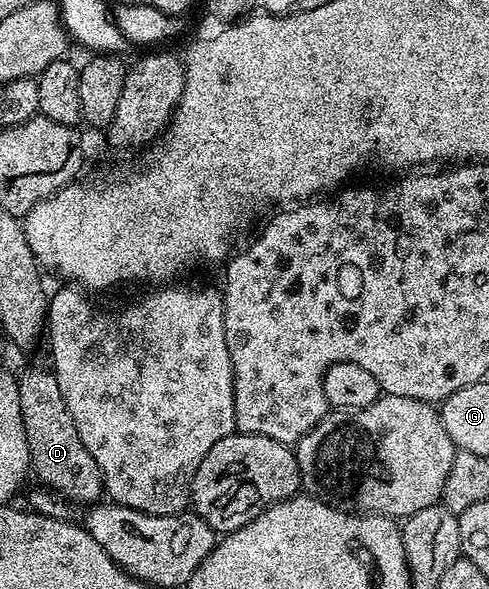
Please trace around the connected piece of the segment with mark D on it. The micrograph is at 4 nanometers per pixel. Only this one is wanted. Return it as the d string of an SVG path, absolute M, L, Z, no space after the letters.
M33 364L18 375L19 408L27 434L30 467L44 487L61 493L72 503L96 503L103 494L101 471L72 421L67 402L60 393L57 376L48 365Z

